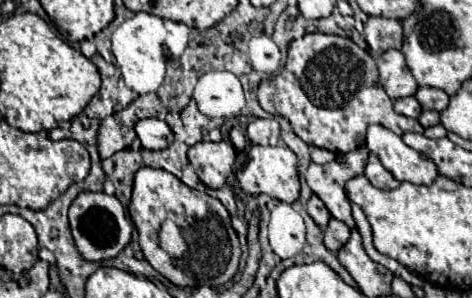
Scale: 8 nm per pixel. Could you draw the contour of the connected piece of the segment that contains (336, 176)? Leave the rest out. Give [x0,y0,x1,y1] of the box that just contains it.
[305,148,369,228]

